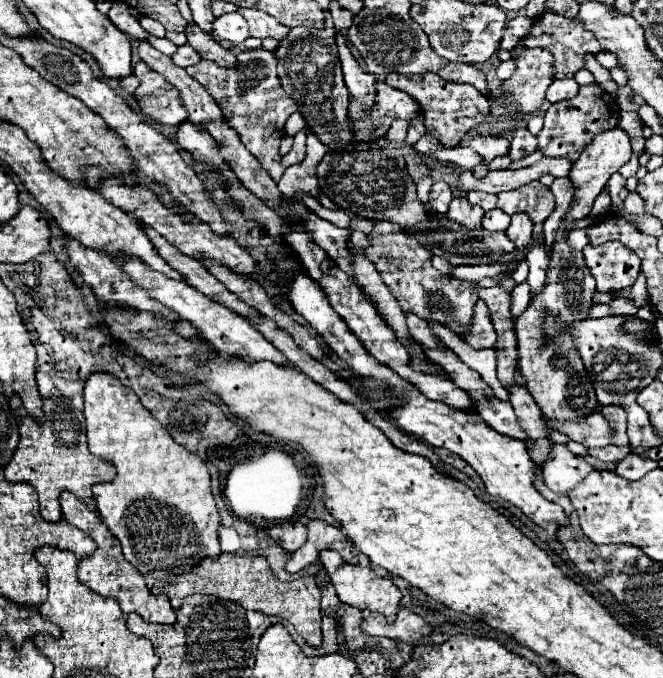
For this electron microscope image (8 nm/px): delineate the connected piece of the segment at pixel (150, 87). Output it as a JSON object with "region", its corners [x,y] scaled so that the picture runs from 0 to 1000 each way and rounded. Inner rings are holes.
{"region":[[[208,91],[202,97],[202,112],[211,118],[202,145],[214,168],[226,171],[238,183],[259,186],[271,183],[271,177],[284,177],[265,130],[259,130],[241,109],[229,106],[217,91]]]}

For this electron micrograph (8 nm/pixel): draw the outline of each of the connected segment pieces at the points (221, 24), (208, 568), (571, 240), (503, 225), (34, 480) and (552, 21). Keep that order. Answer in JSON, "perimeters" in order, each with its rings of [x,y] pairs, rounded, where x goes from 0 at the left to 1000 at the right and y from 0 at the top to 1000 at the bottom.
{"perimeters":[[[[347,18],[347,21],[335,21],[323,27],[320,50],[329,53],[332,59],[344,59],[353,68],[362,68],[377,53],[374,35],[359,18]]],[[[341,820],[332,826],[308,826],[299,838],[290,838],[284,850],[262,850],[259,855],[247,855],[250,879],[259,888],[259,897],[268,900],[275,882],[290,873],[317,876],[335,885],[347,885],[362,891],[368,900],[395,903],[401,909],[419,909],[428,917],[437,917],[446,932],[471,953],[483,956],[486,932],[483,932],[483,870],[474,850],[462,850],[443,858],[422,858],[413,844],[404,838],[404,829],[395,820]]],[[[863,339],[863,342],[857,345],[857,363],[863,363],[866,369],[878,372],[884,360],[887,360],[887,348],[884,348],[881,339]]],[[[745,307],[745,310],[736,310],[727,322],[727,330],[730,336],[736,339],[763,339],[766,330],[769,330],[769,319],[763,313],[757,313],[754,307]]],[[[66,587],[69,619],[63,628],[45,614],[33,617],[30,625],[30,655],[6,693],[6,705],[15,711],[42,711],[51,717],[60,735],[60,758],[69,770],[87,770],[90,758],[90,729],[112,726],[112,732],[139,743],[139,717],[148,711],[166,711],[175,702],[172,687],[163,687],[160,678],[151,678],[133,667],[130,637],[127,637],[127,611],[115,605],[103,590],[94,587]]],[[[824,18],[808,29],[802,44],[796,47],[793,71],[821,71],[836,83],[836,115],[863,115],[875,100],[881,100],[881,77],[899,80],[908,74],[905,65],[896,59],[893,47],[881,44],[881,38],[875,38],[869,27],[860,29],[836,18]]]]}

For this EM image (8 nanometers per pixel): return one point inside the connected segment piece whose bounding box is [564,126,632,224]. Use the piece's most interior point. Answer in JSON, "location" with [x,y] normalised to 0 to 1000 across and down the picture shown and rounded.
{"location":[919,221]}

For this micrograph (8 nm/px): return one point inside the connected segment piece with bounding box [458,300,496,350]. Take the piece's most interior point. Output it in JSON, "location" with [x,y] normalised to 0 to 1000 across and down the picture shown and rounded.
{"location":[724,493]}

